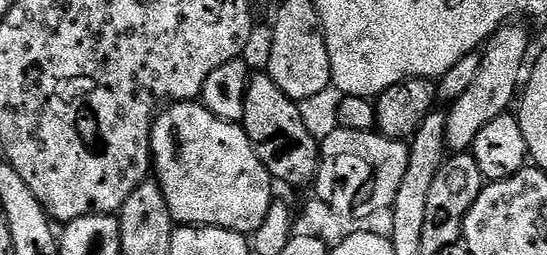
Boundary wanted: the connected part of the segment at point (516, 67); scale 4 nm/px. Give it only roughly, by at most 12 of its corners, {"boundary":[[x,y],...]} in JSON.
{"boundary":[[501,24],[485,40],[470,91],[451,102],[446,139],[469,152],[521,92],[528,33]]}

